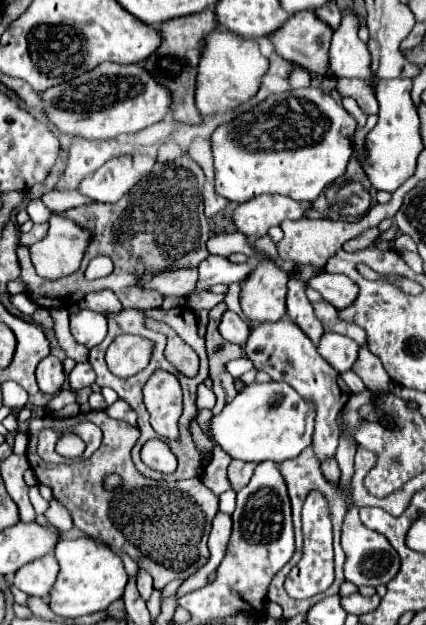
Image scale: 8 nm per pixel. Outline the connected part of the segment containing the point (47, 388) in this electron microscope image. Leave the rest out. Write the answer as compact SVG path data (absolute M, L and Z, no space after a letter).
M47 356L37 366L37 384L43 394L57 394L65 382L63 364L55 356Z

